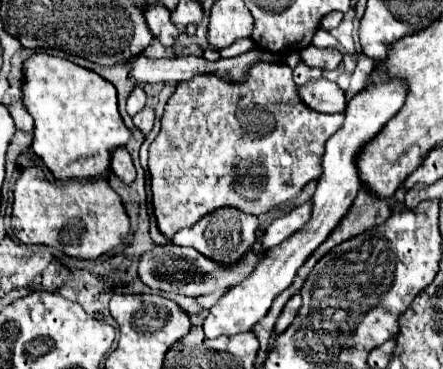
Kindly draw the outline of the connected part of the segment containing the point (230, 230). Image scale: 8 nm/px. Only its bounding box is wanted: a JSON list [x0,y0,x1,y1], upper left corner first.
[172,207,258,263]

